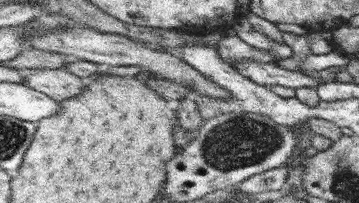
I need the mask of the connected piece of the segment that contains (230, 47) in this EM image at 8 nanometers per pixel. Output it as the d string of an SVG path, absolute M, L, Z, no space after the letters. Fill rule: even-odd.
M236 35L222 36L218 41L216 50L218 56L230 66L238 61L276 62L276 57L272 53L268 53L260 47L252 48Z

